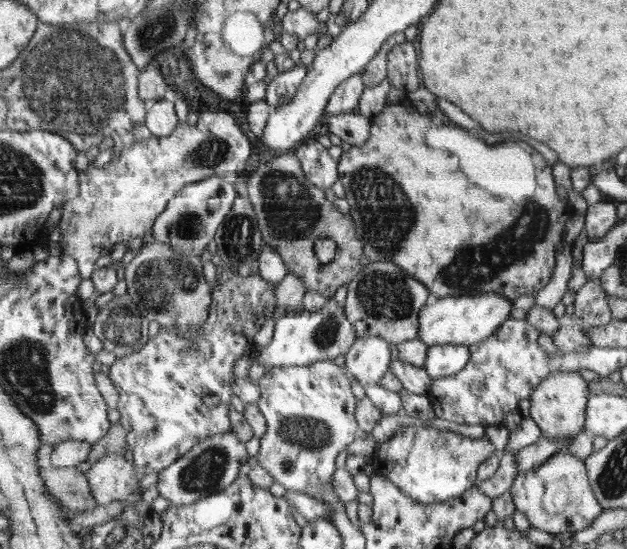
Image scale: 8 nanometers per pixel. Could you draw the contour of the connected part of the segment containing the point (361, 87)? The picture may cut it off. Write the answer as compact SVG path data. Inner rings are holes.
M361 73L342 82L331 95L323 118L327 116L327 113L329 113L329 116L337 116L341 113L353 111L353 108L357 108L357 106L360 107L360 100L365 89L366 86L363 84Z

